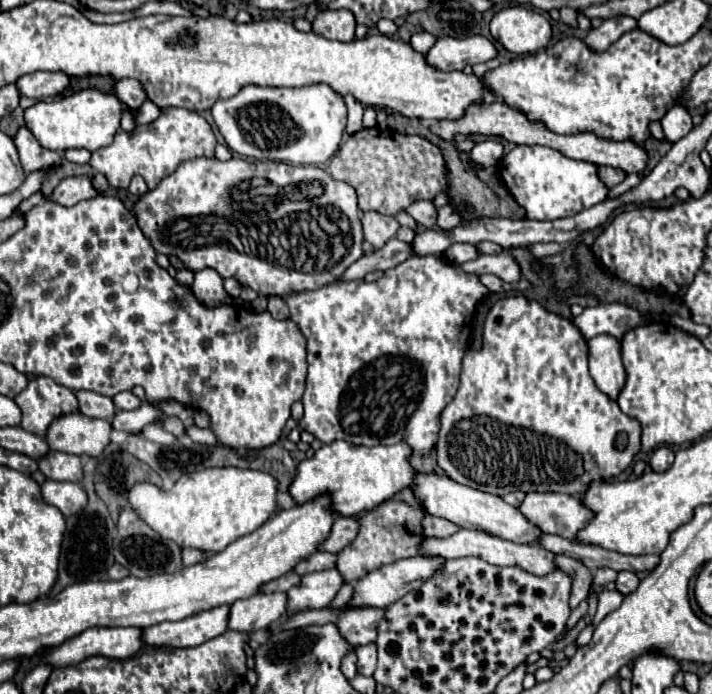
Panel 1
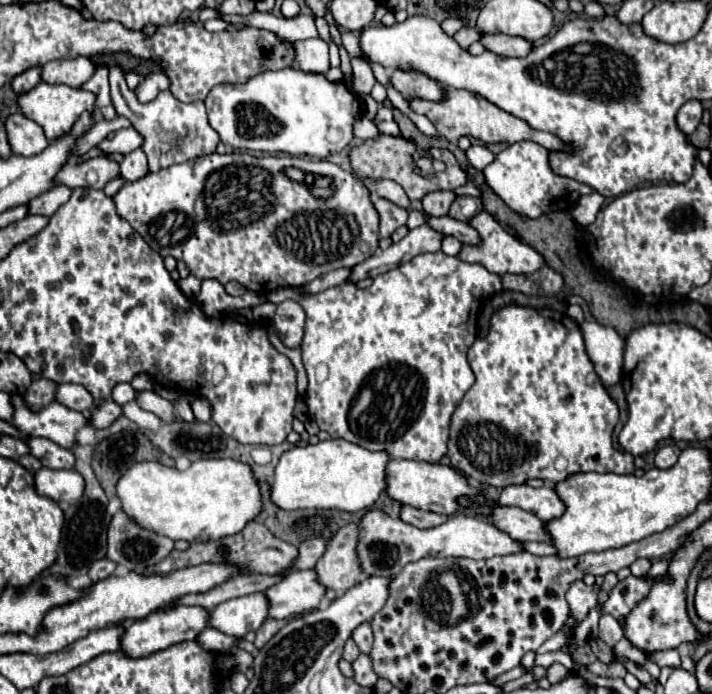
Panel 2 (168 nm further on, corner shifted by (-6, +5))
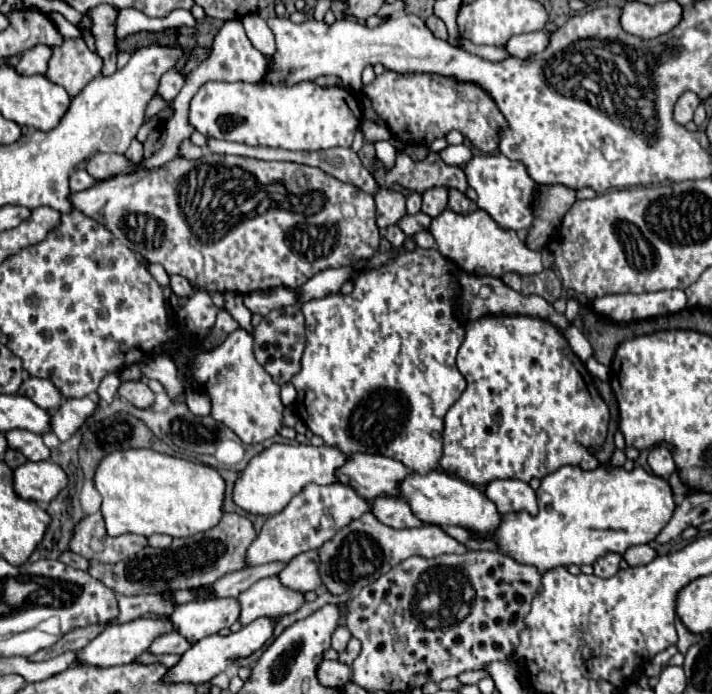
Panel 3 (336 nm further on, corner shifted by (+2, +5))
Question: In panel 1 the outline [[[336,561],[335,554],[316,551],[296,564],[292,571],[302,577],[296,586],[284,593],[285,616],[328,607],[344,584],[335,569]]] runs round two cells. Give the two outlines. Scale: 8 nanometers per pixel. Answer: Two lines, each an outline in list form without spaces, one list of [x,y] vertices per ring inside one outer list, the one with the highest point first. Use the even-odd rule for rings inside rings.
[[[316,551],[304,560],[300,560],[292,571],[299,576],[303,576],[304,574],[331,569],[335,567],[336,561],[337,556],[335,554]]]
[[[335,567],[304,574],[296,586],[289,587],[289,590],[284,593],[286,595],[285,616],[328,607],[343,584],[343,578]]]

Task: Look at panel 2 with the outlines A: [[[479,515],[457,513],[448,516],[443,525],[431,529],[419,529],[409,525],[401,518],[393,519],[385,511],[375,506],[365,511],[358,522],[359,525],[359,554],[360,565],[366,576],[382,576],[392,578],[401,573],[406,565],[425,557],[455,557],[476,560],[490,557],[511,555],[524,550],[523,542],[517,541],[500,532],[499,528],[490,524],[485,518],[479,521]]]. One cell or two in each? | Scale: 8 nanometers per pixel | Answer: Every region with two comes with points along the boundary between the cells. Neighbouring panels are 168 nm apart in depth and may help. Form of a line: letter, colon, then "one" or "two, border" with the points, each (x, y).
A: one

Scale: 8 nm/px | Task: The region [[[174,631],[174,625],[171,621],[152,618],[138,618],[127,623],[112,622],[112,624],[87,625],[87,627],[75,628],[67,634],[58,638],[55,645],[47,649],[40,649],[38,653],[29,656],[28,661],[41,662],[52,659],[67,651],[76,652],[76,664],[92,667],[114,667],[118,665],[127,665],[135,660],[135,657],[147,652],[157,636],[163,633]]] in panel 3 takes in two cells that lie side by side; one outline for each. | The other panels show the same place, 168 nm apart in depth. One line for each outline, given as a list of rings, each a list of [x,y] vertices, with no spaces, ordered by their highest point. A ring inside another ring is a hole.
[[[138,618],[127,623],[112,622],[104,626],[103,631],[91,640],[83,649],[76,652],[76,664],[92,667],[114,667],[118,665],[127,665],[135,660],[135,657],[147,652],[157,636],[163,633],[174,631],[174,625],[171,621],[152,618]]]
[[[87,625],[87,627],[75,628],[67,634],[63,634],[58,638],[55,645],[47,649],[40,649],[38,653],[29,656],[28,661],[41,662],[47,659],[52,659],[67,651],[77,652],[83,649],[91,640],[95,639],[101,631],[103,625]]]

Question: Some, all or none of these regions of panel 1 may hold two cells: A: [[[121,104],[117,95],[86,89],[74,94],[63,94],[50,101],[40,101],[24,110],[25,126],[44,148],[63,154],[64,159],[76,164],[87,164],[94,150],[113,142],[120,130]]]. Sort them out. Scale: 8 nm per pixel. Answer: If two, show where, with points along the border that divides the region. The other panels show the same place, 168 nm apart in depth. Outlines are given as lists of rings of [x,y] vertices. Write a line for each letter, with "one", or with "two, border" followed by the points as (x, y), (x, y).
A: two, border (91, 152), (85, 148), (68, 148), (63, 153)

